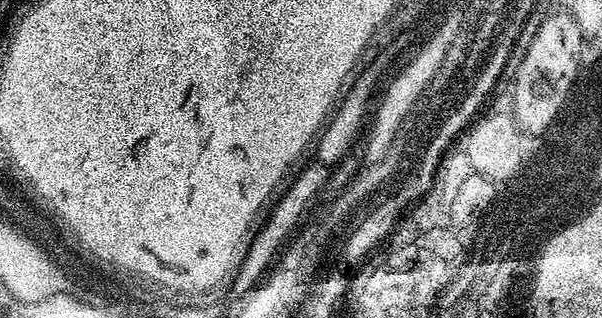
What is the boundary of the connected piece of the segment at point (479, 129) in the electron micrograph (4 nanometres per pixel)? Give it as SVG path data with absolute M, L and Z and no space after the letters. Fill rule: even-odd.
M509 113L492 114L486 118L475 119L468 129L460 134L449 147L448 153L441 157L436 173L440 175L440 182L446 182L448 178L464 178L468 182L473 176L482 175L492 184L497 184L500 180L516 180L512 178L516 172L518 160L527 153L531 146L529 137L520 133ZM518 139L518 150L516 142ZM448 170L454 170L454 174L446 174Z

